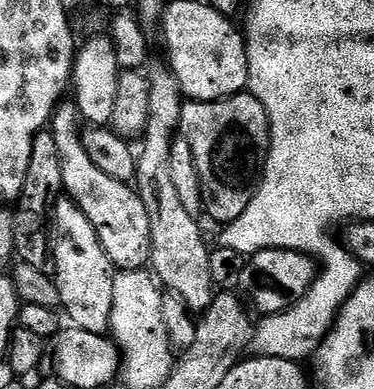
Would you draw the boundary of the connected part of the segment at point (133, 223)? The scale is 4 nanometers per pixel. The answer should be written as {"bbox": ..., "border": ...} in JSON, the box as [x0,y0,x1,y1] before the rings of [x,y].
{"bbox":[52,114,152,272],"border":[[[55,114],[52,130],[56,145],[60,149],[62,187],[65,194],[73,199],[75,208],[84,213],[92,229],[96,229],[96,237],[104,253],[119,272],[143,270],[150,261],[152,241],[152,229],[148,221],[148,211],[144,209],[144,201],[131,184],[129,187],[128,184],[121,183],[121,178],[101,172],[92,163],[84,151],[80,126],[78,127],[79,120],[73,114],[62,114]]]}

